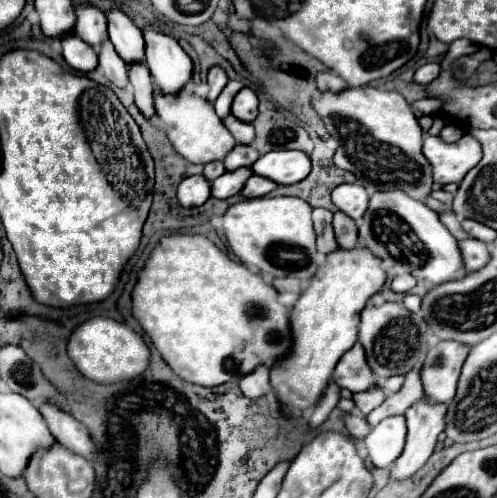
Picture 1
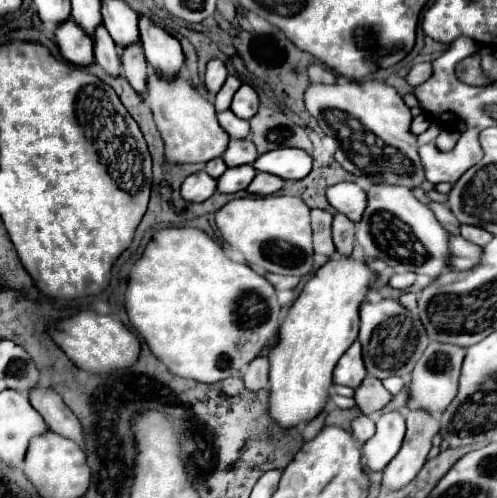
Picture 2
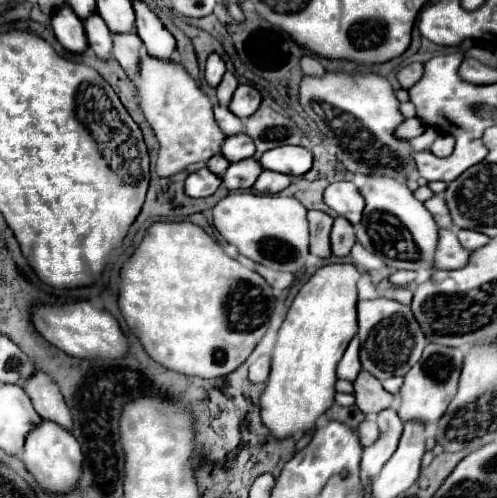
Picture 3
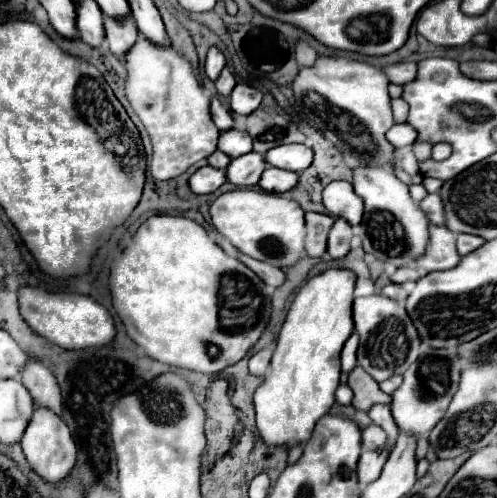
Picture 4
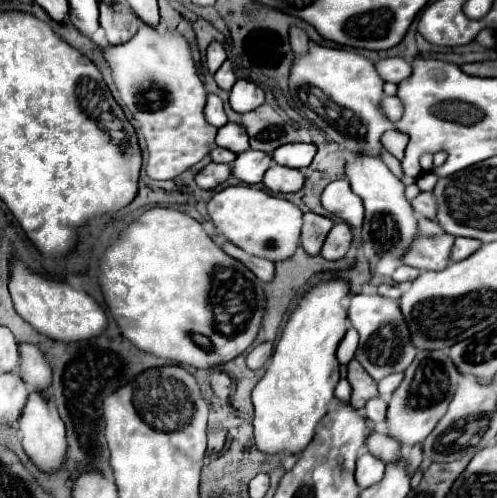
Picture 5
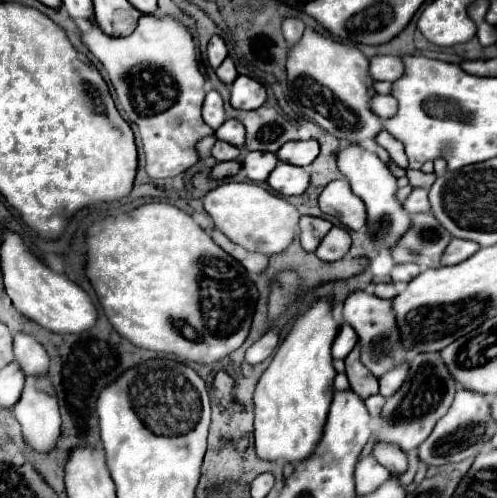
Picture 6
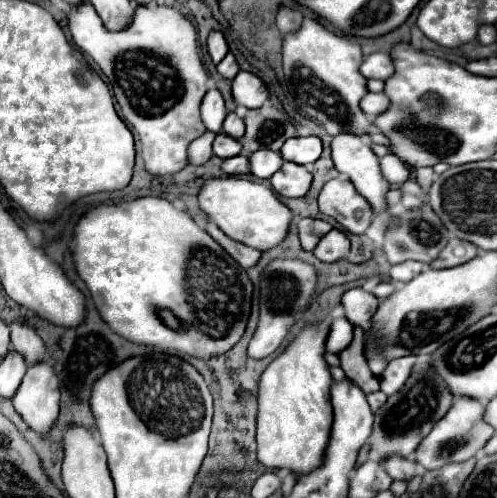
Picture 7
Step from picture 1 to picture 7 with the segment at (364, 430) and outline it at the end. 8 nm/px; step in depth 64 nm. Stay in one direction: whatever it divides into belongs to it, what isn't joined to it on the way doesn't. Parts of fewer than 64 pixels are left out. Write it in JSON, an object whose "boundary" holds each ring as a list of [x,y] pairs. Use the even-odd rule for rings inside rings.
{"boundary":[[[388,456],[388,460],[384,460],[384,470],[392,480],[410,480],[416,474],[416,464],[402,456]]]}

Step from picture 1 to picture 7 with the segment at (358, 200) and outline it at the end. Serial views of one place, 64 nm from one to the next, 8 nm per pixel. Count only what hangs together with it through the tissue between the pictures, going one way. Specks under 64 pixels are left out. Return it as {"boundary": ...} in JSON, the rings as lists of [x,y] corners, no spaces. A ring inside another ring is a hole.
{"boundary":[[[334,178],[324,184],[318,196],[320,212],[332,216],[352,234],[364,234],[372,222],[370,204],[354,190],[348,178]]]}

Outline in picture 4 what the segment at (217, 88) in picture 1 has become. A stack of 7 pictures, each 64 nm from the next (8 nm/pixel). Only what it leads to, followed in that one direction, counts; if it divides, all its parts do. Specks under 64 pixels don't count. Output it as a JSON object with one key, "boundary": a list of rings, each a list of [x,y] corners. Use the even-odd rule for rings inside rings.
{"boundary":[[[210,48],[208,50],[208,58],[206,58],[206,76],[210,80],[216,80],[220,76],[224,64],[226,64],[226,60],[224,60],[222,52],[218,48]]]}

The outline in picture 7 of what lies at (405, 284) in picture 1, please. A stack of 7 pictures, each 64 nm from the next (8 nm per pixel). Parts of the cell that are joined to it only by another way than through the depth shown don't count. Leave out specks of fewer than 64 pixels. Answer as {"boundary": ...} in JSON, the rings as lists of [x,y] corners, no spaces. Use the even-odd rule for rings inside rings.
{"boundary":[[[402,262],[402,264],[396,264],[390,268],[390,278],[392,280],[400,280],[400,282],[408,282],[412,280],[414,276],[418,276],[420,272],[424,270],[424,264],[422,262]]]}

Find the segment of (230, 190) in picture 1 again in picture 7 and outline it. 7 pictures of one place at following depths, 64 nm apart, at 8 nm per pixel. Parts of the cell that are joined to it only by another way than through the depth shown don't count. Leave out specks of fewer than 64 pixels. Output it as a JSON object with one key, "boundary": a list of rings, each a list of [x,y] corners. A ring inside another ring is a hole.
{"boundary":[[[260,150],[250,154],[250,174],[256,178],[270,178],[284,164],[280,152]]]}

